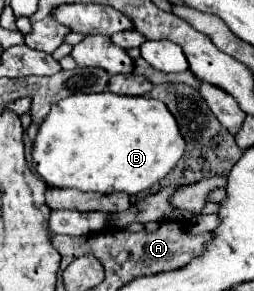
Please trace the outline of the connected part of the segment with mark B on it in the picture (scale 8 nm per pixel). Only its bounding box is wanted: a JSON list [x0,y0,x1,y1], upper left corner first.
[33,91,185,195]

